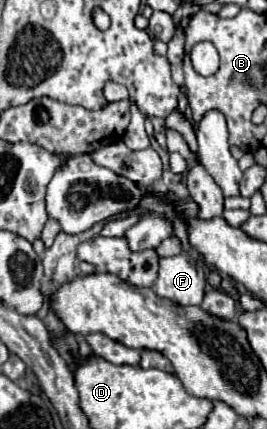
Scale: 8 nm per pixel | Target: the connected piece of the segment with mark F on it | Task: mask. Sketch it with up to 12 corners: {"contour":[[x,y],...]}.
{"contour":[[189,254],[161,258],[157,296],[199,306],[203,266]]}

